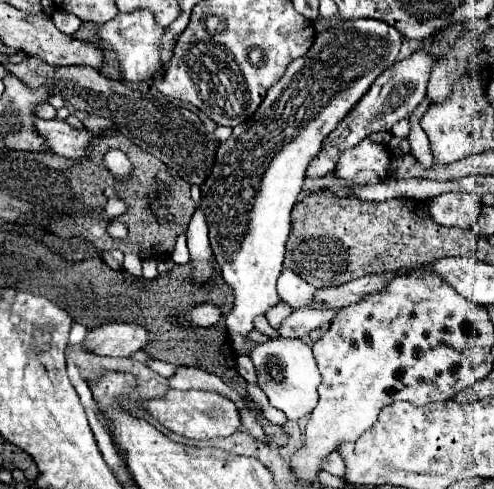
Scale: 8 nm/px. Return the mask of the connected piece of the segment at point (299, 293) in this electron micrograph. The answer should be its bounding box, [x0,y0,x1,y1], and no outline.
[277,270,316,309]

